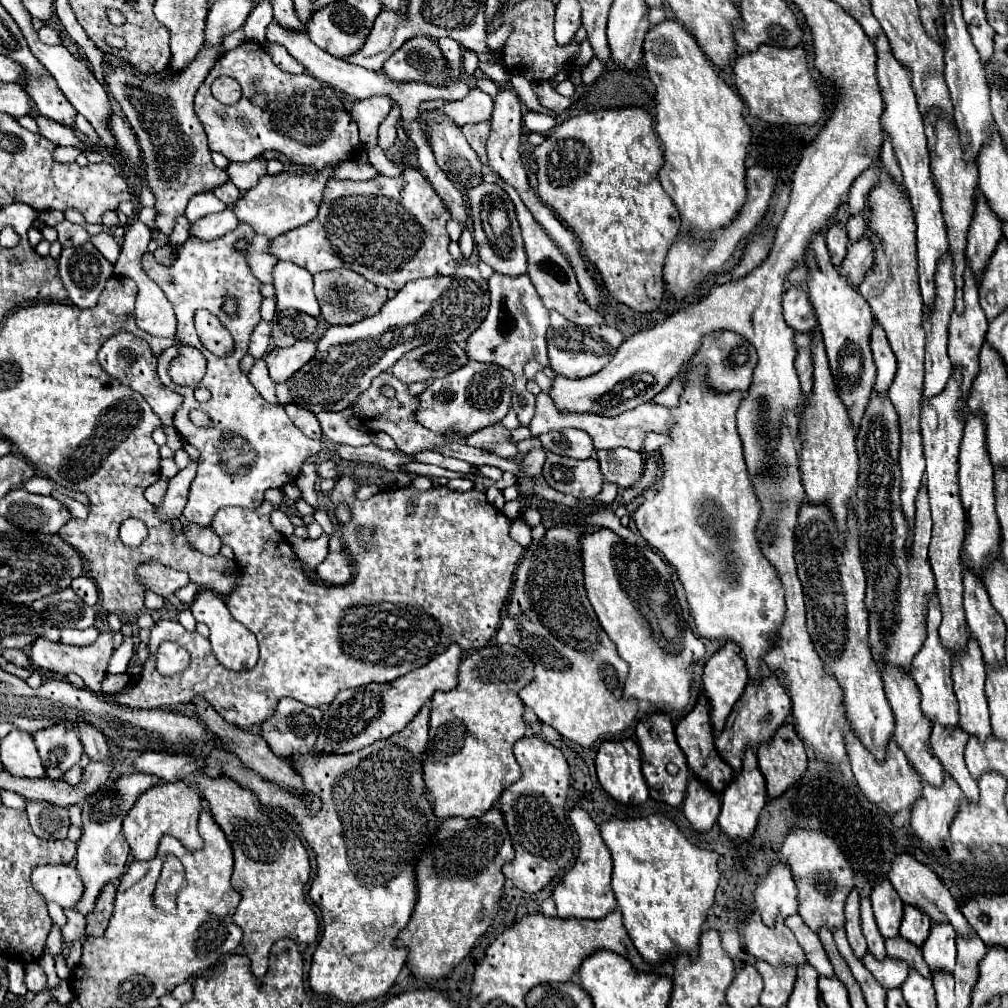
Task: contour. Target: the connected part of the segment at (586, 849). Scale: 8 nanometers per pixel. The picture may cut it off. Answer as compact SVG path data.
M575 807L569 813L569 819L579 835L579 857L577 857L577 863L565 873L563 881L553 891L557 913L561 919L569 919L569 917L603 919L617 909L617 901L615 901L613 891L611 891L613 865L611 865L609 849L601 839L599 827L593 823L593 819L587 815L587 811Z

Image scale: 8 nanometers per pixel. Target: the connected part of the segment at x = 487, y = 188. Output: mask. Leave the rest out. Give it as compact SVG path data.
M481 183L479 187L475 187L475 191L467 193L467 203L473 221L473 239L481 261L489 263L497 273L523 275L527 271L527 257L525 257L525 247L523 247L523 237L515 215L515 207L509 195L499 185Z

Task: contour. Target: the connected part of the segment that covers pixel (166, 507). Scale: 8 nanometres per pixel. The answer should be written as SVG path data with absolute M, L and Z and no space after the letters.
M191 459L183 471L179 471L173 479L169 479L167 493L161 505L155 507L155 513L161 517L161 521L171 525L173 519L181 517L183 507L187 503L187 495L189 495L189 485L195 479L195 471L197 471L197 463Z

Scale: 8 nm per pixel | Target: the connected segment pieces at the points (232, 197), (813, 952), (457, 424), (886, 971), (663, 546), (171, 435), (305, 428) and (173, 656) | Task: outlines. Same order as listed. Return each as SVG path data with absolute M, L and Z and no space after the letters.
M229 181L229 183L225 183L223 187L217 187L213 193L215 193L215 197L217 197L217 199L221 199L221 201L223 201L225 205L229 205L229 207L231 207L231 205L235 205L235 201L237 201L237 199L239 199L239 195L241 195L241 193L239 193L239 189L237 189L231 181Z
M791 915L789 919L785 919L785 923L789 925L789 929L795 933L799 945L803 947L807 961L815 967L815 971L823 977L833 977L833 965L827 959L827 953L819 941L819 937L803 923L803 919L799 915Z
M469 359L463 367L459 367L457 371L449 373L443 379L435 379L423 391L415 419L419 419L423 427L435 433L459 431L471 435L487 425L501 421L509 413L513 383L515 383L515 375L511 375L511 371L507 371L505 367Z
M867 953L861 961L871 971L871 975L881 983L881 987L885 987L885 989L899 989L909 975L907 963L895 963L893 959L877 961L871 953Z
M691 371L691 375L687 375L687 387L679 399L679 407L671 409L675 415L675 427L669 433L673 443L661 447L661 487L651 499L643 501L635 509L633 519L649 545L655 547L659 555L663 555L665 561L677 569L689 607L693 609L699 635L709 641L731 641L739 645L747 661L749 677L759 681L762 678L759 676L760 662L771 651L771 647L775 647L775 635L783 625L785 601L779 577L761 553L759 541L755 537L761 507L743 463L741 439L735 427L735 413L741 399L743 393L739 391L731 391L727 395L715 395L715 391L707 391L707 383L703 383L703 375L699 375L699 371Z
M171 425L171 427L163 427L163 431L165 431L165 435L167 435L167 445L169 445L173 451L177 451L177 449L183 447L183 439L181 439L179 431L175 431L173 425Z
M285 405L285 411L287 411L289 419L295 423L295 427L299 427L299 431L303 435L307 435L309 439L321 439L323 437L319 421L311 411L307 411L303 407L297 407L297 405Z
M173 641L161 643L161 647L157 651L157 671L161 675L177 675L189 667L189 661L191 661L191 657L189 657L187 649L183 649L181 645L177 645Z

